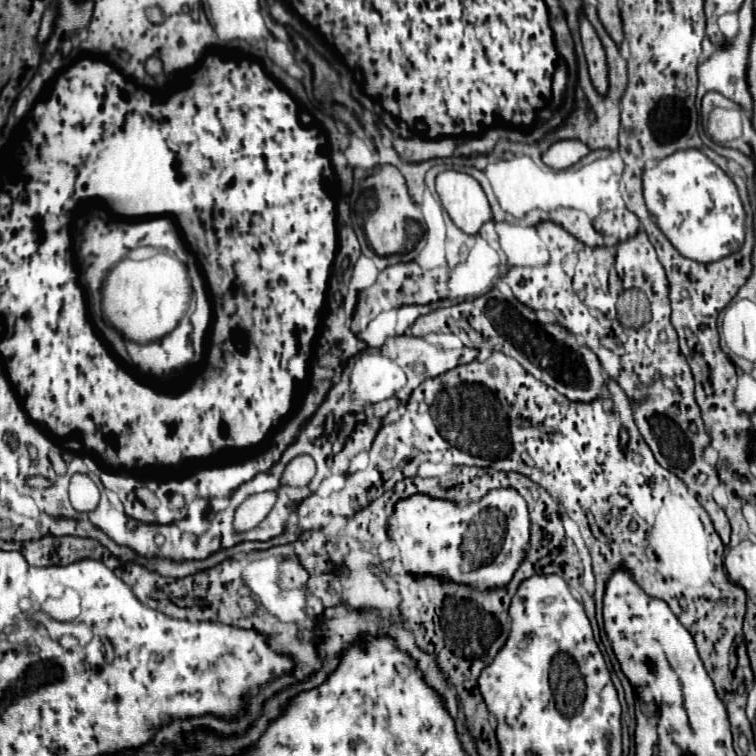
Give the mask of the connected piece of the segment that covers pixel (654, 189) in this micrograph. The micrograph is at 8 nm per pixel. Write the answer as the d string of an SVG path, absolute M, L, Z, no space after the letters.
M677 150L643 172L647 210L657 216L657 226L669 242L689 260L715 262L743 246L745 210L735 182L701 150Z

